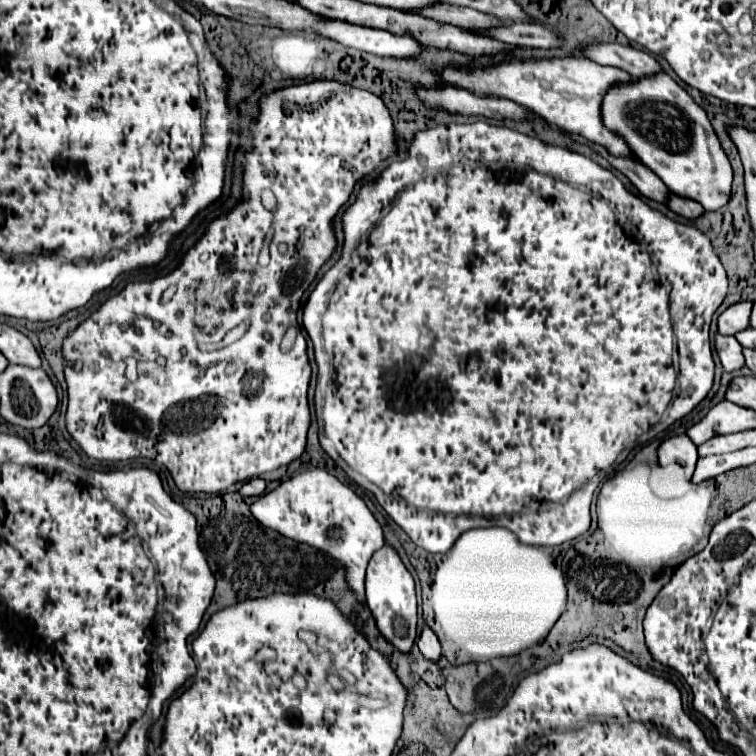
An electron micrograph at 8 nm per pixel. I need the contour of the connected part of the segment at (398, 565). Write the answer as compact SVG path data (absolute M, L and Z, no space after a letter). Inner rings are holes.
M384 546L382 552L376 552L366 570L366 600L368 608L376 620L380 634L402 654L410 654L416 642L416 592L414 580L402 560L398 558L396 550Z

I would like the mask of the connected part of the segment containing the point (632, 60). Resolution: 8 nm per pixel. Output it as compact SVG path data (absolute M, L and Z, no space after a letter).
M594 44L586 48L586 58L598 62L598 64L610 64L616 68L622 68L630 72L636 80L650 78L662 72L662 66L646 52L636 50L632 46L620 46L620 44Z

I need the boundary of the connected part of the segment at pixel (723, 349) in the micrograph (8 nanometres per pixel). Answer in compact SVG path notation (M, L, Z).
M716 336L716 352L720 356L720 362L726 372L740 370L744 366L744 356L742 356L742 346L734 336Z

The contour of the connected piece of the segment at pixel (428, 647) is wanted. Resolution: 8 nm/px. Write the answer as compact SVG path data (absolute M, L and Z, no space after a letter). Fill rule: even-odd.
M424 626L422 634L420 634L420 638L418 638L418 648L420 648L420 652L422 652L428 660L432 660L432 662L438 662L438 660L442 658L440 642L438 642L436 634L434 634L428 626Z

